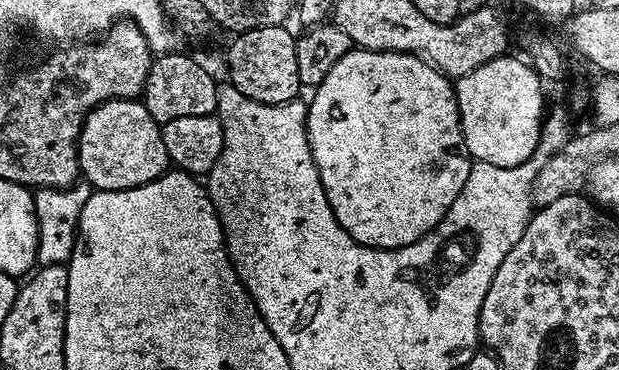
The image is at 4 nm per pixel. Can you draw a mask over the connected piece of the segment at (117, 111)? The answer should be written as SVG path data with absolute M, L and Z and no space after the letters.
M112 98L94 107L80 130L80 172L83 181L97 190L129 190L161 178L170 163L162 144L161 123L146 112L143 101Z

